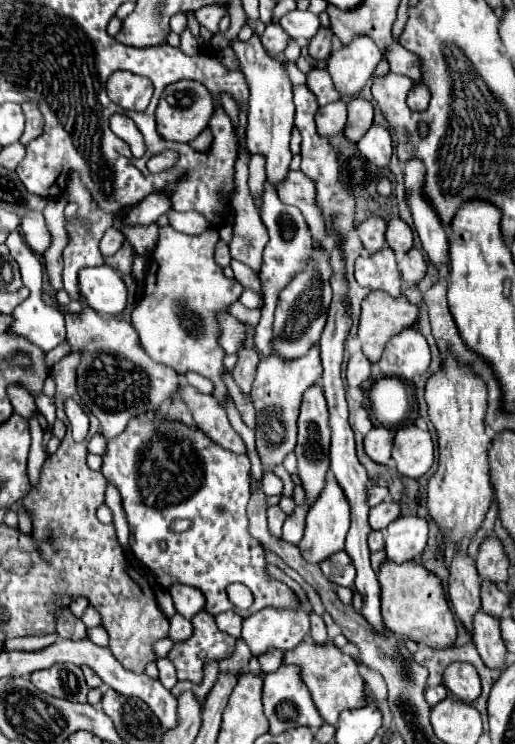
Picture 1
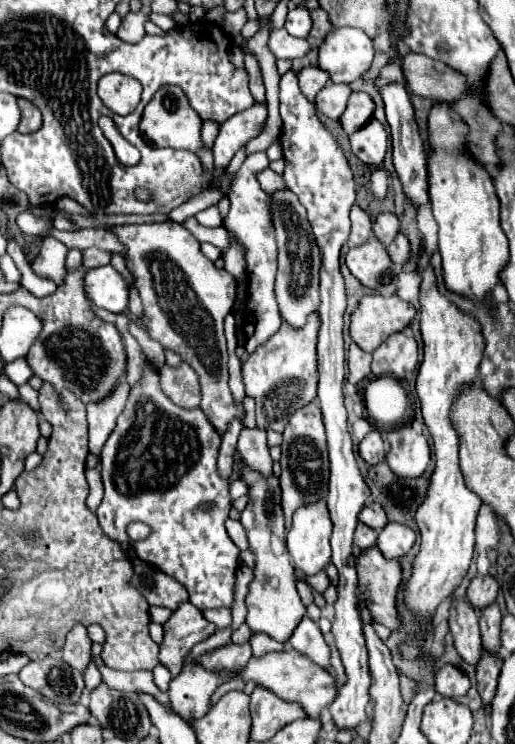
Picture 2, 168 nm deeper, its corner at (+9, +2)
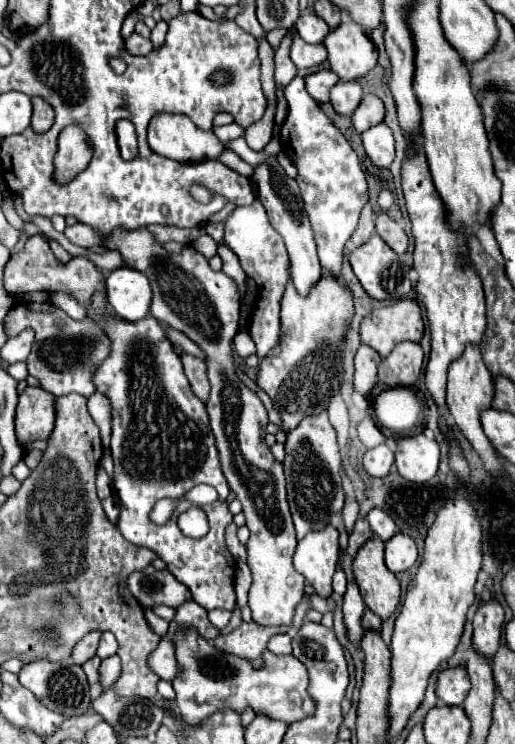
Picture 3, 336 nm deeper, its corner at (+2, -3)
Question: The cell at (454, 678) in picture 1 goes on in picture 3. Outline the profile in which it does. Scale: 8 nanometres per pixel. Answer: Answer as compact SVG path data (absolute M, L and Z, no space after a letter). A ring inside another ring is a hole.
M449 667L437 675L437 697L447 705L461 705L469 695L471 681L465 667Z

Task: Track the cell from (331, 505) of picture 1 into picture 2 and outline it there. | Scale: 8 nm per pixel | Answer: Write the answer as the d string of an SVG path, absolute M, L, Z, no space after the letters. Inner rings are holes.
M318 500L314 504L302 506L294 512L294 520L292 520L292 528L286 536L286 546L292 558L292 564L304 572L304 574L318 574L320 570L324 570L330 562L332 550L330 550L330 536L332 536L332 520L326 508L326 500Z

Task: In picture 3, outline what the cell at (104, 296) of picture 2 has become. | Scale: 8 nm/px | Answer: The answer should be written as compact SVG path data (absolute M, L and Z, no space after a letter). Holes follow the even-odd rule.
M119 267L107 275L105 283L109 305L119 317L139 321L149 313L153 293L145 273L133 267Z

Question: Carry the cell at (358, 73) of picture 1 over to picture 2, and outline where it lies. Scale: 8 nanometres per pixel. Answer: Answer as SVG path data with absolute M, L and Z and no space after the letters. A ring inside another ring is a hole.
M358 28L332 30L320 44L318 66L330 74L334 84L352 84L372 64L372 40Z

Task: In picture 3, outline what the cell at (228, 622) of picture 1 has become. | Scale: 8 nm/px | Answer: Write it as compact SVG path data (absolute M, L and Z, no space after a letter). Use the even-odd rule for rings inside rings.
M213 609L213 611L209 611L209 621L211 621L219 631L221 631L223 627L227 627L229 619L231 619L231 611L225 611L225 609Z

